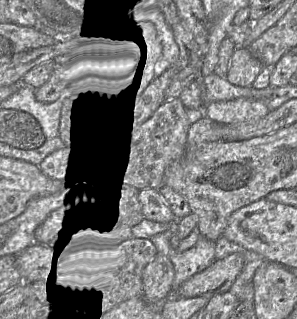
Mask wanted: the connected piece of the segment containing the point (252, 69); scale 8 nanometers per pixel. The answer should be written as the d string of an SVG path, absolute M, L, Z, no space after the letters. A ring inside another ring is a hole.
M236 48L230 58L226 80L240 87L250 87L262 69L247 48Z

